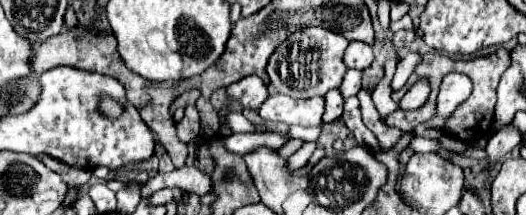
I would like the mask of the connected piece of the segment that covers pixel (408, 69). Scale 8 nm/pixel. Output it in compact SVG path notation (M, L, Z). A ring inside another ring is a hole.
M410 52L406 56L406 60L401 60L398 63L395 75L391 82L391 88L393 91L402 88L404 84L406 84L420 59L421 55L419 52Z

